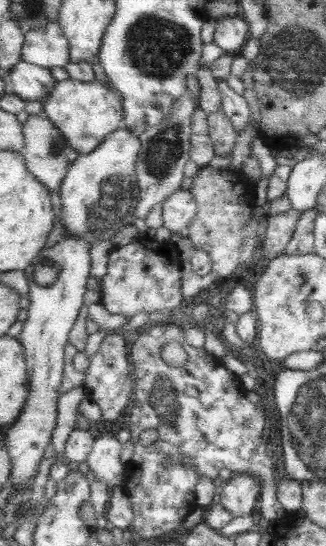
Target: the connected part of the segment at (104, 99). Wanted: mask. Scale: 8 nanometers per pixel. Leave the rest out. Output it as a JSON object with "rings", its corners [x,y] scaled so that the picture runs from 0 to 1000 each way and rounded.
{"rings":[[[218,141],[190,147],[147,179],[141,211],[190,240],[218,271],[239,282],[288,278],[331,247],[390,231],[374,174],[350,156],[334,150],[319,154],[307,147],[255,150]]]}

